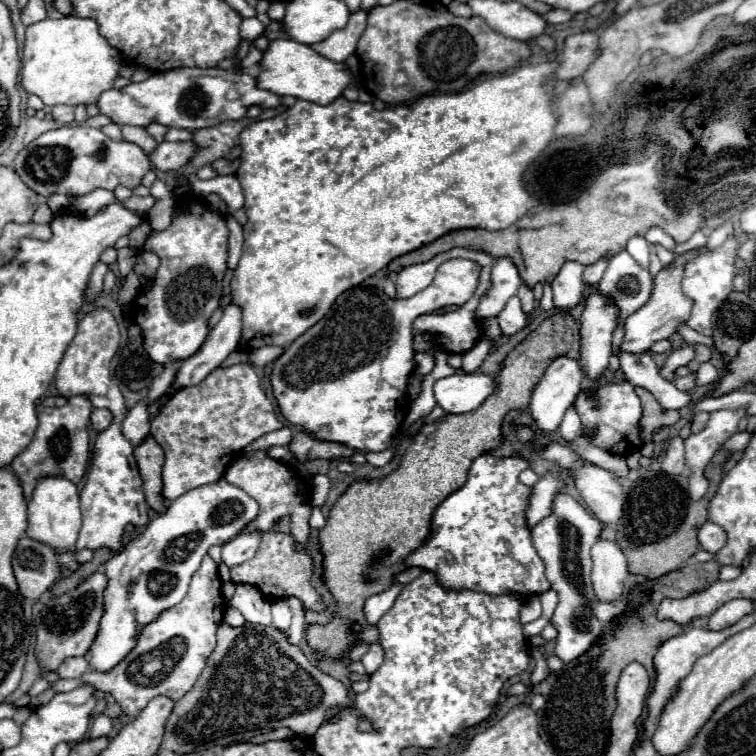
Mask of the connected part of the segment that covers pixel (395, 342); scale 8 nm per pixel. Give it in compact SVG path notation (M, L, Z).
M454 258L446 260L438 268L434 282L426 290L406 300L390 298L386 294L382 296L382 290L374 286L354 286L340 294L334 302L336 310L330 310L318 324L314 324L306 334L294 340L274 362L272 388L284 418L294 426L314 434L318 440L340 442L360 452L386 450L392 438L402 428L406 410L410 410L410 402L406 398L406 384L410 372L414 370L414 348L410 340L412 322L420 314L432 314L468 302L468 298L472 298L476 292L478 276L480 264Z

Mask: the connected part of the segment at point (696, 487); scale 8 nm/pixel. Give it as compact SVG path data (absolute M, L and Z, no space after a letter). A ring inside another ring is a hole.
M744 408L738 410L716 410L710 412L710 420L700 434L690 434L686 444L686 464L690 468L688 472L688 490L692 500L700 500L708 490L708 480L704 476L706 466L710 464L712 456L724 446L724 442L738 432L740 418L746 416Z

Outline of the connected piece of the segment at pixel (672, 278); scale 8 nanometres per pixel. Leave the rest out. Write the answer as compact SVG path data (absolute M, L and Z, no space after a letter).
M698 254L680 256L674 262L672 268L662 268L660 270L660 274L654 278L654 290L652 290L650 300L640 310L636 310L634 314L630 314L626 318L626 322L624 322L624 338L622 338L620 346L618 346L618 352L628 352L628 354L648 352L654 342L668 340L676 332L676 326L680 322L688 320L690 310L692 310L692 300L682 294L682 274L684 274L684 264L688 260L694 260L696 256Z

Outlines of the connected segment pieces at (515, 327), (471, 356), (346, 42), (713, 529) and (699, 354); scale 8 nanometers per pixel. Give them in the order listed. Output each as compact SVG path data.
M512 296L506 304L506 308L498 314L498 324L500 324L502 336L514 336L516 332L520 332L524 328L526 314L522 312L518 296Z
M488 338L478 340L476 346L464 354L464 370L466 370L466 372L476 372L476 370L480 368L480 364L486 360L486 356L488 356L488 352L492 350L494 344L496 344L496 342L488 340Z
M364 10L354 12L344 30L334 32L320 44L312 44L312 50L316 50L318 54L322 54L334 62L344 62L350 54L354 54L364 28L366 28L366 12Z
M706 522L698 532L698 540L708 552L716 554L726 544L726 530L714 522Z
M698 344L698 346L696 346L696 356L694 356L694 360L688 364L688 368L690 368L690 370L698 370L698 366L700 366L702 362L710 360L710 356L712 356L712 350L710 350L708 346Z

